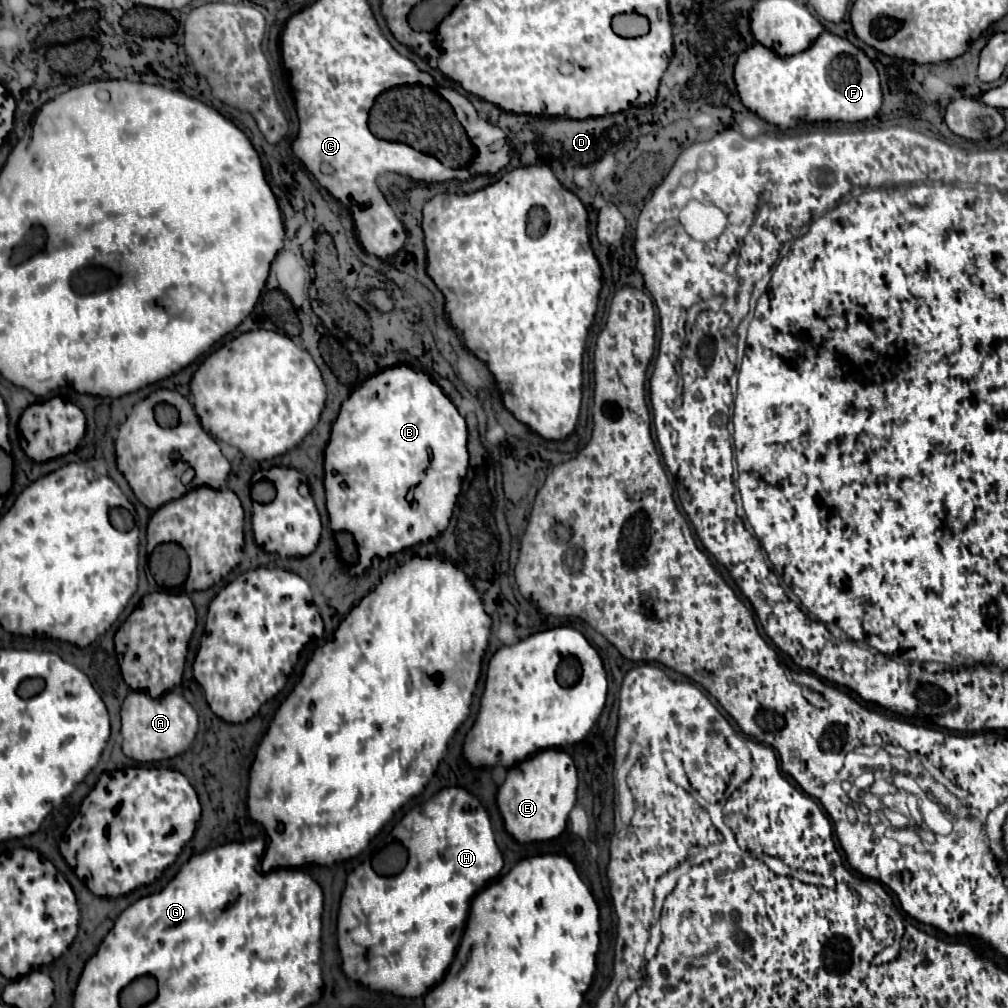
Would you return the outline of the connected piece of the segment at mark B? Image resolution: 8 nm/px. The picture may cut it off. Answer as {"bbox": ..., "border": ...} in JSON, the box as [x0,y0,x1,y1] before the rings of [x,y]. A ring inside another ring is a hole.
{"bbox":[324,365,468,575],"border":[[[396,365],[370,377],[342,403],[330,443],[324,451],[324,488],[330,527],[334,531],[350,531],[358,543],[360,563],[352,567],[352,575],[362,575],[372,565],[374,557],[386,559],[390,553],[398,553],[400,529],[410,533],[406,549],[420,541],[430,541],[446,529],[468,469],[466,437],[466,421],[454,403],[428,375],[406,365]],[[362,461],[374,461],[380,463],[380,467],[372,467],[372,471],[362,469]],[[410,489],[414,493],[412,501],[406,499]]]}

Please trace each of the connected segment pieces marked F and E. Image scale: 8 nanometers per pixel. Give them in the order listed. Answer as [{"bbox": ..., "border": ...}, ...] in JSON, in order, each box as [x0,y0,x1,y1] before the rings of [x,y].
[{"bbox":[734,31,882,129],"border":[[[824,31],[814,41],[814,45],[810,45],[806,51],[796,53],[792,57],[778,57],[774,51],[770,51],[768,47],[760,45],[760,43],[750,45],[750,49],[742,51],[738,61],[736,61],[734,81],[736,81],[736,91],[738,91],[744,107],[780,129],[794,127],[796,121],[848,121],[848,123],[856,123],[856,121],[872,119],[882,105],[880,79],[878,79],[878,71],[872,65],[872,61],[858,47],[854,47],[850,41],[836,37],[828,31]]]},{"bbox":[496,749,576,843],"border":[[[544,749],[508,769],[506,781],[498,789],[496,805],[500,809],[506,831],[518,843],[550,841],[558,837],[568,823],[568,815],[576,803],[576,767],[562,749]]]}]

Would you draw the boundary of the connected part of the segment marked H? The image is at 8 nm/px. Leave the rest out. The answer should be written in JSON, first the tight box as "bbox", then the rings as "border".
{"bbox":[338,787,504,999],"border":[[[460,787],[442,789],[422,807],[406,813],[391,834],[406,847],[408,863],[394,877],[376,875],[368,862],[348,875],[338,913],[338,949],[346,977],[354,977],[354,981],[362,981],[370,989],[418,999],[444,977],[462,939],[472,897],[498,879],[504,861],[496,847],[488,813],[474,795]]]}

